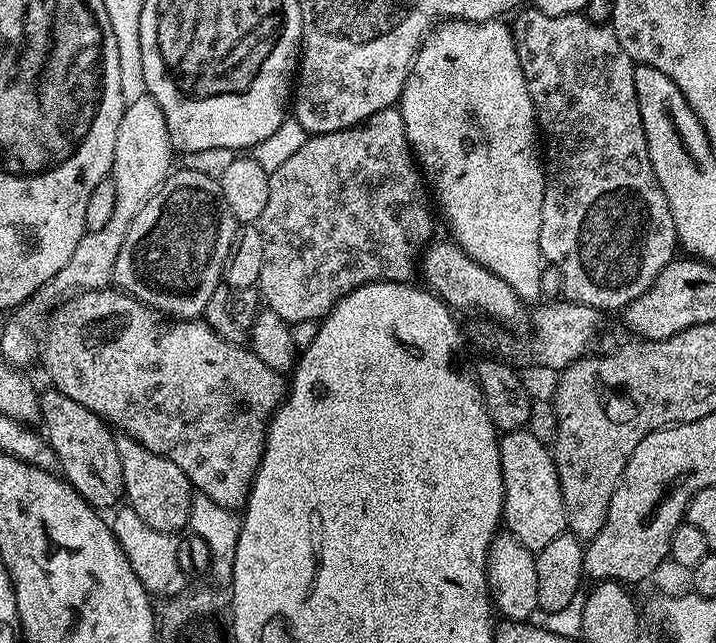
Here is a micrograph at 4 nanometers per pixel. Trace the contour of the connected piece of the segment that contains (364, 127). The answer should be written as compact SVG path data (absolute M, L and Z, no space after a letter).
M393 106L386 110L378 110L378 114L374 114L369 120L364 121L363 124L357 124L354 128L343 128L321 136L309 135L301 148L294 150L294 154L290 154L290 158L286 158L286 162L282 162L278 170L270 173L268 181L270 182L270 198L266 198L266 210L262 210L258 221L262 234L262 274L258 291L267 311L278 314L288 321L289 325L307 320L317 322L323 320L340 299L358 286L378 282L406 284L413 279L412 275L414 277L417 275L418 261L433 239L432 212L434 216L434 208L430 203L430 192L426 187L425 177L409 149L406 126L402 122L399 107Z

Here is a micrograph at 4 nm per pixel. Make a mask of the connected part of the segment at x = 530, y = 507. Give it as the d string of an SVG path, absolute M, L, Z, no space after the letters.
M520 428L517 432L506 432L499 437L500 442L500 465L502 466L502 486L504 487L504 514L502 517L503 527L507 535L512 536L526 550L532 553L542 551L554 538L565 535L568 527L566 518L566 506L562 502L562 486L558 482L558 470L552 461L549 445L544 444L534 434L530 434L527 428Z

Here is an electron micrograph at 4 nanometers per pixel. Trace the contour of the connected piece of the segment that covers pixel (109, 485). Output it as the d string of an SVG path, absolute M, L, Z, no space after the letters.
M55 390L41 391L39 427L56 456L56 464L63 479L86 501L91 508L112 510L124 500L122 462L118 458L118 446L113 429L94 410L66 398Z

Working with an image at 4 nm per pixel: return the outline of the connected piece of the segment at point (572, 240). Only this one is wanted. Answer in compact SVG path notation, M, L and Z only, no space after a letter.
M534 6L525 7L515 13L516 21L511 21L512 37L518 50L518 62L528 79L528 89L532 104L536 108L536 118L543 143L546 145L546 179L544 197L542 198L542 230L540 231L540 255L549 265L560 268L560 284L564 287L563 295L574 304L585 304L591 308L607 310L627 308L634 298L652 287L652 283L660 276L660 271L669 264L678 252L676 227L670 214L670 206L666 202L666 194L662 186L658 186L658 178L650 166L646 134L642 130L642 114L638 110L638 98L634 90L634 70L636 64L622 50L614 30L608 24L595 24L586 14L571 12L561 16L542 14Z

